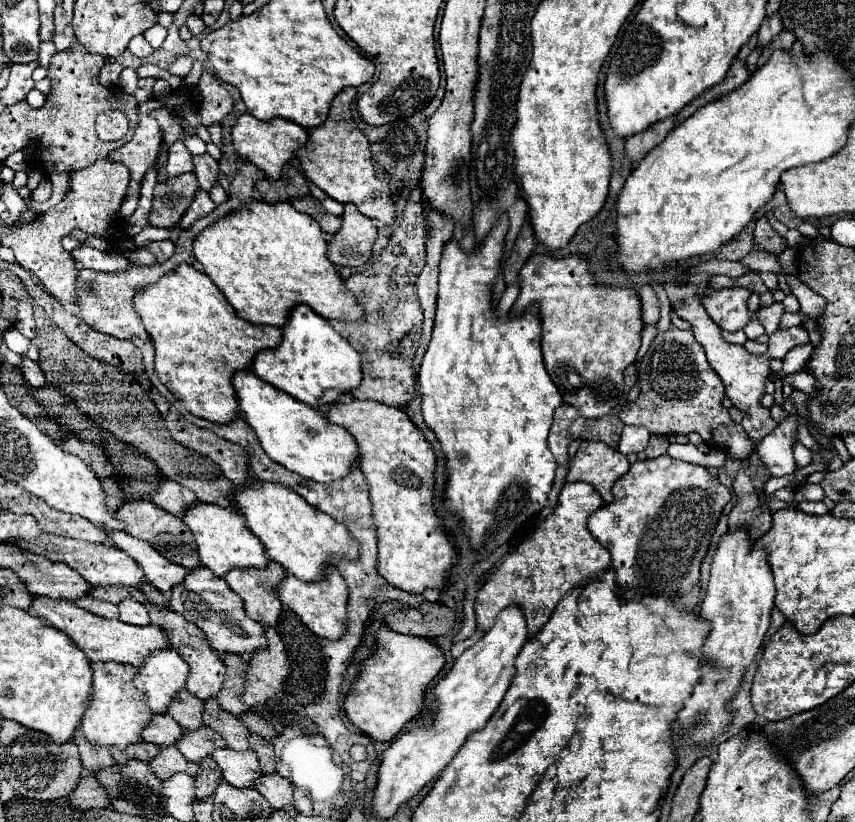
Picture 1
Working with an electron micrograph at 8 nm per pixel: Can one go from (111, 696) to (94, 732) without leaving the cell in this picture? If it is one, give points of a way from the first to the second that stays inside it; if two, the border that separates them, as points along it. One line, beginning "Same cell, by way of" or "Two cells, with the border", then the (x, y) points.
Same cell, by way of (109, 719)

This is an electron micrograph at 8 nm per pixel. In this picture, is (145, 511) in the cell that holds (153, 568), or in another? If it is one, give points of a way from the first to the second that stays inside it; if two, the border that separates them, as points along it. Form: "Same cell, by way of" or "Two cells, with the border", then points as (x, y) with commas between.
Two cells, with the border (124, 530), (125, 533), (137, 539), (148, 541), (153, 546), (153, 549), (157, 550), (157, 553), (160, 553), (177, 565), (186, 567), (188, 570)

